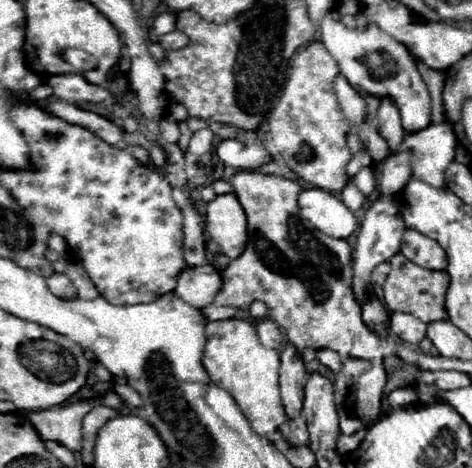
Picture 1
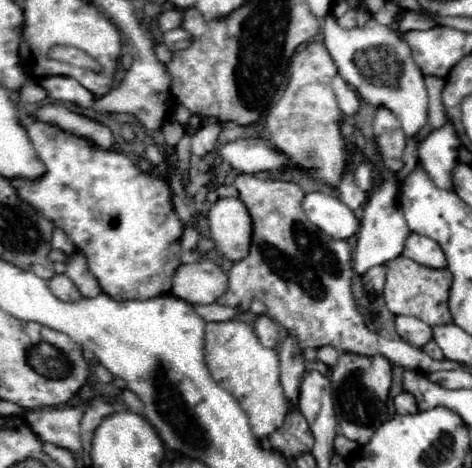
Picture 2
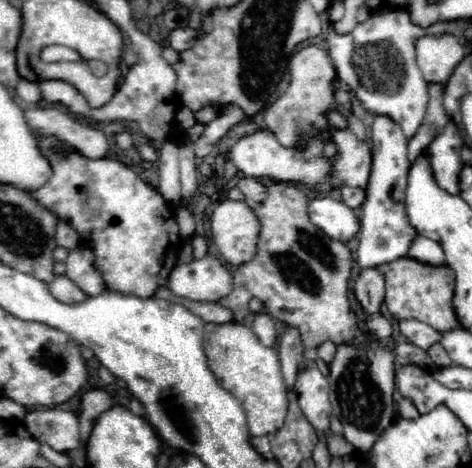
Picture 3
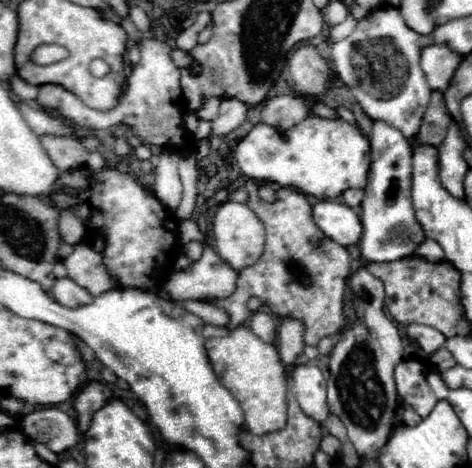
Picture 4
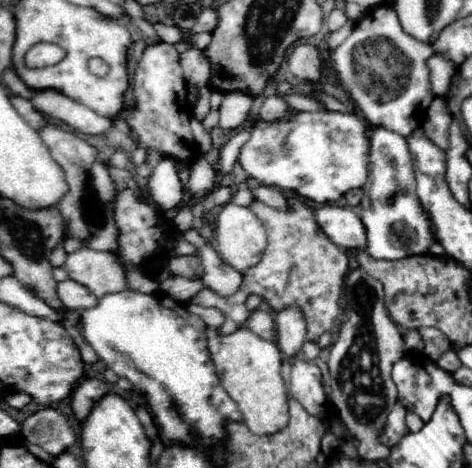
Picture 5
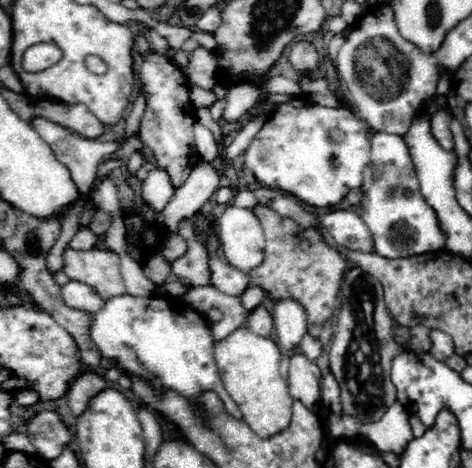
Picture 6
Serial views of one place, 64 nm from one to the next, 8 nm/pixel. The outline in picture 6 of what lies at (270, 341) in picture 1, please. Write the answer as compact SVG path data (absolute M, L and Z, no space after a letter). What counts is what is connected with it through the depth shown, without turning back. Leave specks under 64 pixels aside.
M258 306L258 308L254 308L250 312L246 326L252 332L256 332L258 336L266 336L268 338L272 334L272 314L264 306Z

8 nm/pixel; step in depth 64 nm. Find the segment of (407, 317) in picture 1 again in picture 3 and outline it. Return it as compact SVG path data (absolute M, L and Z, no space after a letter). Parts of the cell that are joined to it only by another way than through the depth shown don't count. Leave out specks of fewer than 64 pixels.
M400 320L398 326L400 326L400 332L408 338L408 342L416 344L422 350L426 350L428 346L440 340L440 332L436 332L432 326L420 320Z

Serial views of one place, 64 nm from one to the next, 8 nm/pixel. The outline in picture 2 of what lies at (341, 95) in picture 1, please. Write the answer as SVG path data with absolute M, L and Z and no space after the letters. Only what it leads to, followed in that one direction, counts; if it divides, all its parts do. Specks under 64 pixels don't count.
M336 76L336 78L332 80L332 88L334 88L334 94L336 94L336 98L338 98L340 110L342 110L346 116L358 114L358 110L360 110L360 96L358 96L340 76Z

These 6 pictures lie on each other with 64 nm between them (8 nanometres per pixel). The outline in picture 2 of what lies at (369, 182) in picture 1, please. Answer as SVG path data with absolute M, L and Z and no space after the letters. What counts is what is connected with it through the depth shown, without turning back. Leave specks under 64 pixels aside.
M366 160L362 162L356 172L354 172L354 182L358 188L362 188L364 192L370 192L372 186L374 186L374 170L372 170L372 164Z

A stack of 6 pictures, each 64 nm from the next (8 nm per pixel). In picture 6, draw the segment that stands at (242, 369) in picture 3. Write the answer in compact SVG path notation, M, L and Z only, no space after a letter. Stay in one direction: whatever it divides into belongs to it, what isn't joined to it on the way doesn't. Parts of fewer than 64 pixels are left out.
M242 326L228 338L214 342L214 358L226 392L238 404L244 422L252 428L252 432L256 432L260 438L268 438L288 428L292 416L292 396L288 394L288 386L278 372L280 350L274 340L256 336Z

